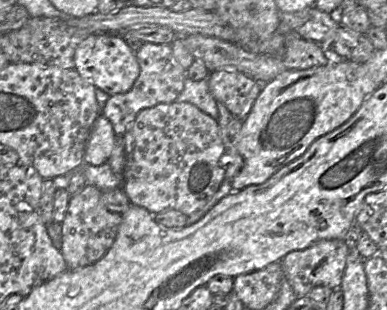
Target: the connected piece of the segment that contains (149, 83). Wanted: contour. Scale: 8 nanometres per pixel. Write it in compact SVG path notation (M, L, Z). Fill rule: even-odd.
M143 43L136 53L140 74L132 88L109 97L101 114L112 124L114 133L123 136L138 113L161 103L174 102L184 88L187 71L175 60L170 44Z

